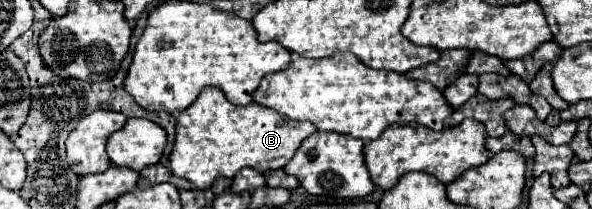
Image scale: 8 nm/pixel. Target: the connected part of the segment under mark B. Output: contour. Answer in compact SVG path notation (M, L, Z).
M208 87L178 117L176 143L170 153L170 169L176 177L184 177L184 179L192 181L198 189L210 189L210 185L214 183L216 177L234 177L244 167L252 167L260 173L270 171L270 169L282 169L294 157L300 143L306 137L310 137L314 131L316 131L316 127L308 121L292 121L260 103L250 103L246 107L234 105L226 99L226 95L220 89Z

